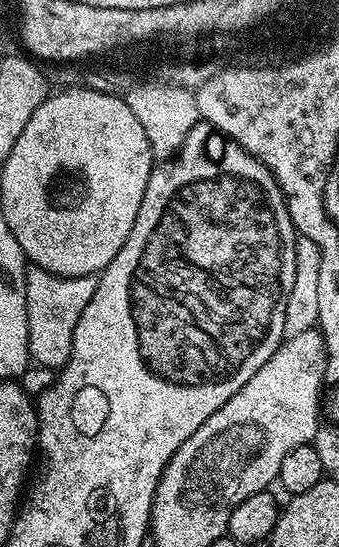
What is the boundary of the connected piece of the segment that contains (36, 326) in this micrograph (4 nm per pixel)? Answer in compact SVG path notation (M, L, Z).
M29 267L25 270L25 302L27 303L27 331L29 356L34 362L46 365L52 371L60 370L71 355L75 323L83 315L83 307L95 295L97 277L58 277L46 269Z

